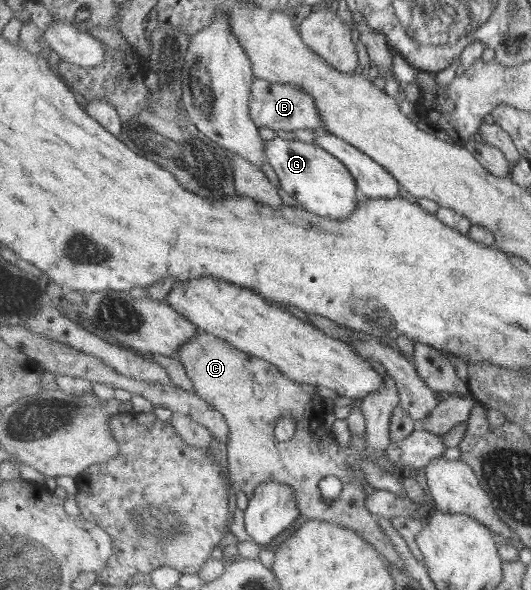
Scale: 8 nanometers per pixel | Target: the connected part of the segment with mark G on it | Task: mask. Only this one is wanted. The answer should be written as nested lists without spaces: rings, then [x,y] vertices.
[[[275,136],[266,142],[266,155],[283,190],[292,195],[304,209],[336,220],[350,217],[354,214],[354,209],[358,209],[358,204],[361,204],[362,195],[357,180],[341,159],[320,145]]]

